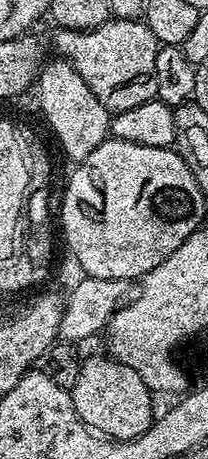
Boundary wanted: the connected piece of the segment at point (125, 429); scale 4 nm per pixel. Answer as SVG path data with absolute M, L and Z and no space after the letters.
M99 354L83 361L70 391L78 419L101 436L113 440L135 440L154 419L150 389L137 372L120 360L113 360L111 355Z

